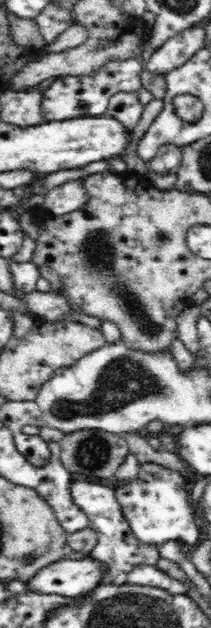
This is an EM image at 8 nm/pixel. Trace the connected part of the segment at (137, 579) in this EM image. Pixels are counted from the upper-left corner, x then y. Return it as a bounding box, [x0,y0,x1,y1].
[127,565,188,595]

